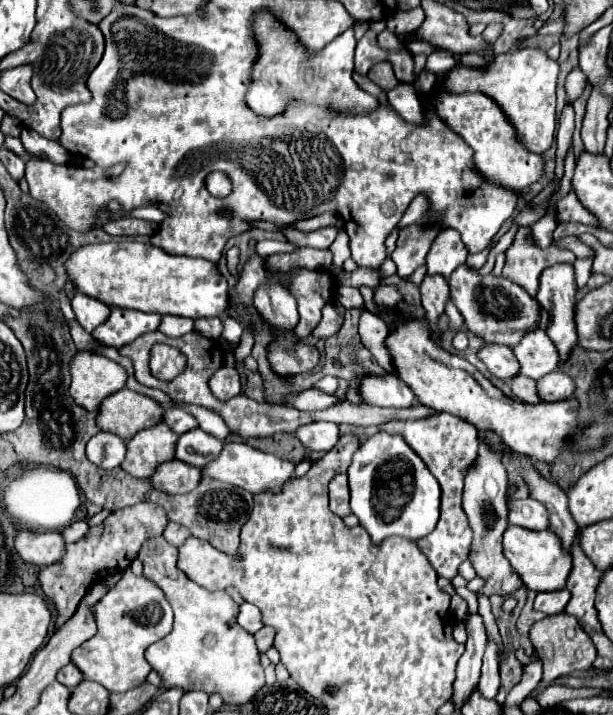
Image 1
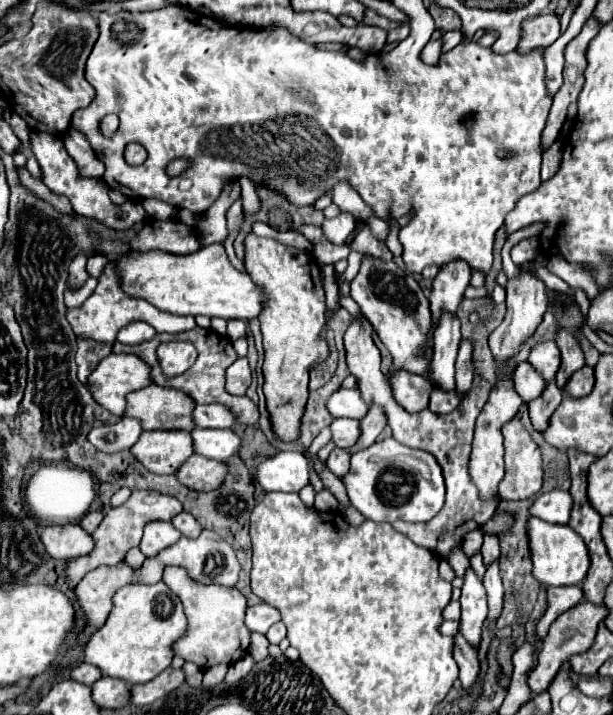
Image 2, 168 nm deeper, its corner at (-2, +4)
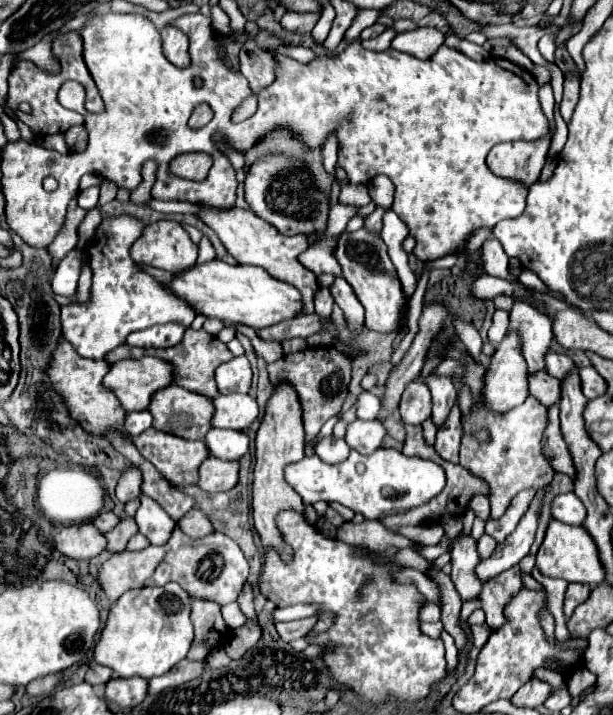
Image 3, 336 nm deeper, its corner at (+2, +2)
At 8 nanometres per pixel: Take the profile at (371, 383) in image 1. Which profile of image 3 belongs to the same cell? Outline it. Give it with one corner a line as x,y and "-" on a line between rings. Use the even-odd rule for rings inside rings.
412,382
400,400
400,416
406,420
404,424
422,424
432,412
432,402
430,402
430,390
424,382

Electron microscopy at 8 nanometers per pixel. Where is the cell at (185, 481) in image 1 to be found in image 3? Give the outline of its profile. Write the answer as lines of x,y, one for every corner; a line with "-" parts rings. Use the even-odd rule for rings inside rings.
214,456
206,458
198,468
196,486
206,492
226,492
238,482
238,462
218,460

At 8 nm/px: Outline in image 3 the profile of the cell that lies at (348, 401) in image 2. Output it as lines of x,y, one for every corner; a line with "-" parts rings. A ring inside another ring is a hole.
360,392
356,400
356,416
362,420
374,420
380,410
380,400
372,392

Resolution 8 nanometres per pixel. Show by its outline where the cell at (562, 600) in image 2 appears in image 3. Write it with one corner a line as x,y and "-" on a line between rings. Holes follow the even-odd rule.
568,584
566,596
564,596
564,616
570,618
574,608
582,604
590,596
590,586
588,584

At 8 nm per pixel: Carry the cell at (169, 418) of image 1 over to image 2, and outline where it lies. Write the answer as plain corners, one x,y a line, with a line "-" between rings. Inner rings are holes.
200,404
194,410
194,424
198,428
232,428
236,414
224,404

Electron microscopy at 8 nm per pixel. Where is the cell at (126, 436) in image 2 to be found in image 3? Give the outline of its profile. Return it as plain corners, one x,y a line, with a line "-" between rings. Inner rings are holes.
142,410
142,412
130,412
126,416
126,422
124,422
124,430
130,434
130,436
138,436
142,434
144,430
148,430
152,426
152,414
148,410

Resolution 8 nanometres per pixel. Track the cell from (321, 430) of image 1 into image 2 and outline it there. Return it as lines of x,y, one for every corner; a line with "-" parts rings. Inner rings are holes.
334,418
332,422
332,440
340,448
352,448
360,438
360,422
350,418

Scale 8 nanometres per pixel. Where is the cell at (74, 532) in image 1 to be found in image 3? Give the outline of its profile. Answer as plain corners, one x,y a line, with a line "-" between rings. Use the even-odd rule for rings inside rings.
100,512
92,524
100,530
100,532
108,532
110,528
114,528
114,524
118,524
118,518
112,514
112,512

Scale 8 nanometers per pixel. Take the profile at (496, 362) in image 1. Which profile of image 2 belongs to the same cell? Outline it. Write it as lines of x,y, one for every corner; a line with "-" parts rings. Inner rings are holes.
520,362
514,372
514,384
516,384
516,390
522,396
522,400
532,402
534,398
538,398
542,394
542,390
546,388
548,382
542,378
542,374
530,362

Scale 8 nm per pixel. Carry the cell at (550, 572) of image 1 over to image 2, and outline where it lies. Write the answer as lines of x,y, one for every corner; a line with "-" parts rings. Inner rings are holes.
530,518
528,522
530,552
534,562
534,576
540,584
546,586
572,586
582,584
590,568
590,554
584,540
566,524
550,524
540,518

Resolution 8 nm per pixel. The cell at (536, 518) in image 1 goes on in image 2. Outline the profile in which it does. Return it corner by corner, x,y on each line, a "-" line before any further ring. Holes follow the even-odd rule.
552,490
552,492
546,492
546,494
538,496
538,500
532,504
530,512
532,512
532,516
538,516
546,522
568,524
572,506
574,506
574,500
572,500
570,492

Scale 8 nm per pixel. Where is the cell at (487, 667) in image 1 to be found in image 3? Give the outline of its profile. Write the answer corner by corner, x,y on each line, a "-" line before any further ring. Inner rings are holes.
484,534
478,542
478,554
480,554
480,560
484,560
486,556
492,556
494,554
494,548
496,548
496,542
494,538
490,538
488,534

